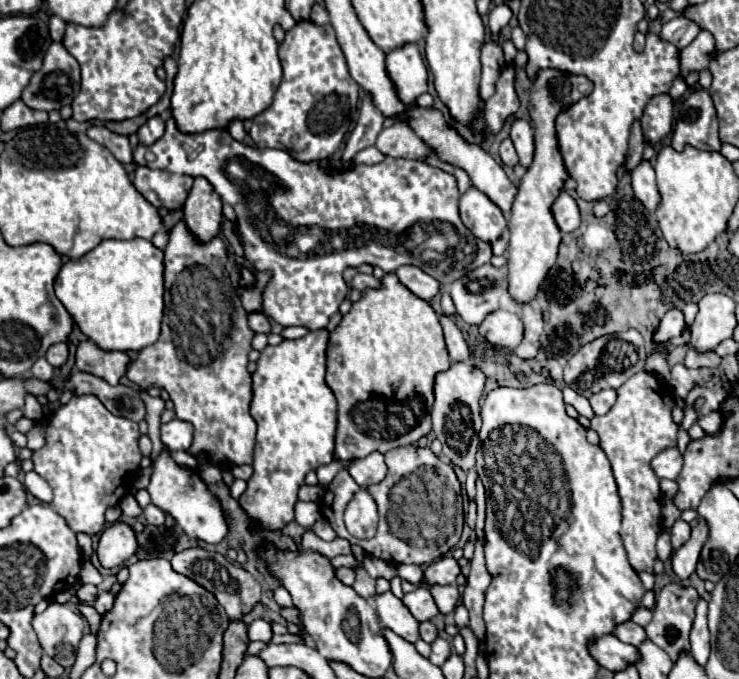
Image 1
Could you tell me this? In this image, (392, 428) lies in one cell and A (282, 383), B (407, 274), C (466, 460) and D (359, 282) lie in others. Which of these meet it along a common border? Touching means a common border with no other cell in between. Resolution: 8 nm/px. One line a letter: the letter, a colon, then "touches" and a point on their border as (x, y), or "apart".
A: touches (332, 393)
B: touches (411, 291)
C: touches (433, 396)
D: touches (374, 288)

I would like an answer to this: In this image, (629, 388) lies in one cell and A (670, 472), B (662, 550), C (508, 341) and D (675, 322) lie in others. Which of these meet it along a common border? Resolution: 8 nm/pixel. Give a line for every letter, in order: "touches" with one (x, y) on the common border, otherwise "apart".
A: touches (654, 457)
B: touches (656, 542)
C: apart
D: apart

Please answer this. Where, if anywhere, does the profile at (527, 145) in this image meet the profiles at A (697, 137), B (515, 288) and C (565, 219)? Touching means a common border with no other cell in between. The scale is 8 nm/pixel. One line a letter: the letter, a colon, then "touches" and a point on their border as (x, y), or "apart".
A: apart
B: touches (534, 143)
C: apart

